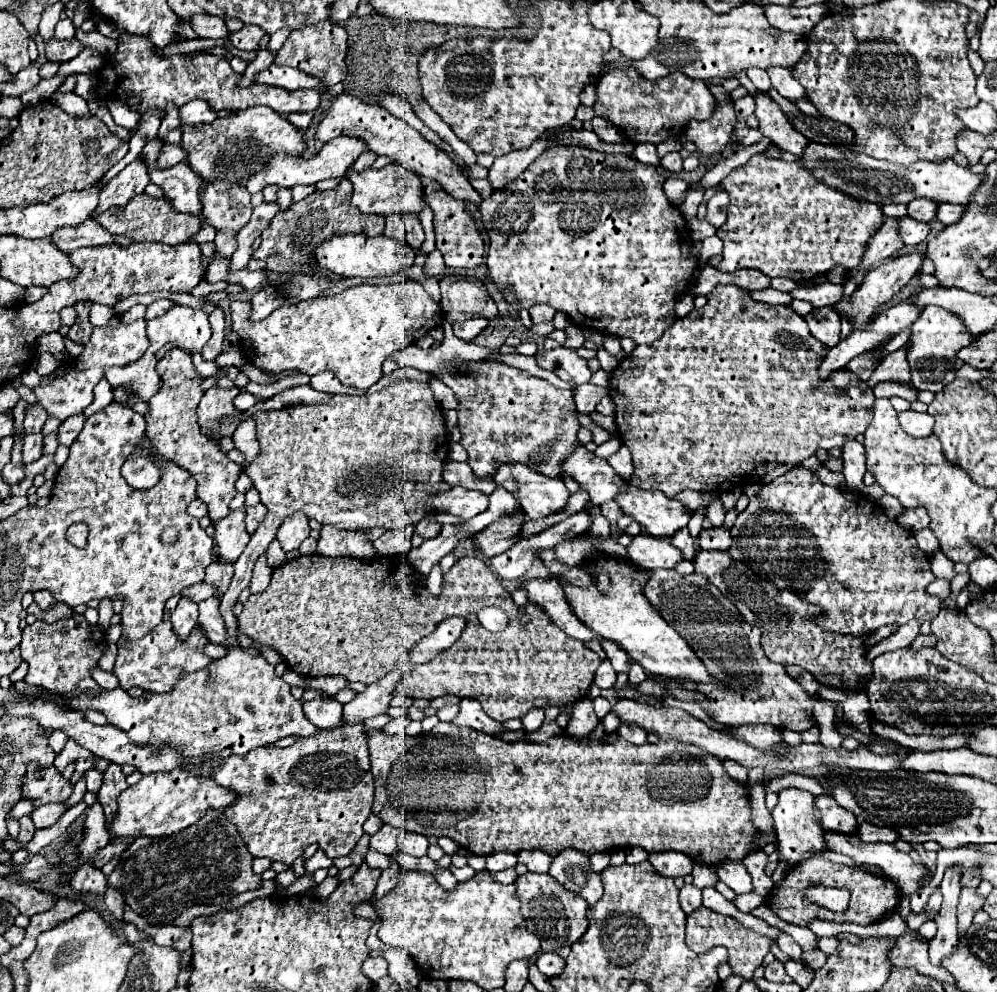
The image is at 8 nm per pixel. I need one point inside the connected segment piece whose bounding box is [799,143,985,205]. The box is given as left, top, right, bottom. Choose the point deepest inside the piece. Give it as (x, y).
(882, 182)

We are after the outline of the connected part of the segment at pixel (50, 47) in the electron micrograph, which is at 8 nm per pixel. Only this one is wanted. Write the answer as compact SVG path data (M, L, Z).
M53 37L46 45L46 57L48 61L61 64L65 63L65 61L75 59L83 49L85 49L85 47L79 43L77 37L62 41Z

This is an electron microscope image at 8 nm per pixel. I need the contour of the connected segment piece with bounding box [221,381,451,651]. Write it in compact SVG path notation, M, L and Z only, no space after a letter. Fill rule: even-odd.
M397 381L367 395L331 395L329 401L317 405L289 405L279 411L259 411L253 419L261 453L245 473L261 493L267 515L251 535L243 555L235 561L233 581L221 599L221 615L229 629L229 651L239 647L237 617L231 607L251 583L257 557L275 539L277 527L285 517L305 513L309 519L337 529L399 529L419 523L429 513L443 513L427 505L427 499L451 489L443 481L445 447L449 447L447 427L427 383ZM361 469L375 475L361 479L363 487L377 481L377 491L371 495L363 495L359 489L347 491L347 479L357 477ZM379 471L389 471L387 485Z

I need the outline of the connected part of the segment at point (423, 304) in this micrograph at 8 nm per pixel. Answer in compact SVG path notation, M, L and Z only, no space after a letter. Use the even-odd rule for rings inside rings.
M403 281L399 285L383 287L373 285L349 287L333 297L285 305L273 311L273 315L269 315L263 321L247 321L247 301L231 303L231 329L239 333L243 353L255 367L271 375L281 375L283 371L299 371L309 377L331 369L343 385L355 389L369 389L373 383L377 383L383 375L381 365L391 353L401 351L403 347L415 343L441 323L443 313L439 303L435 303L417 281Z

